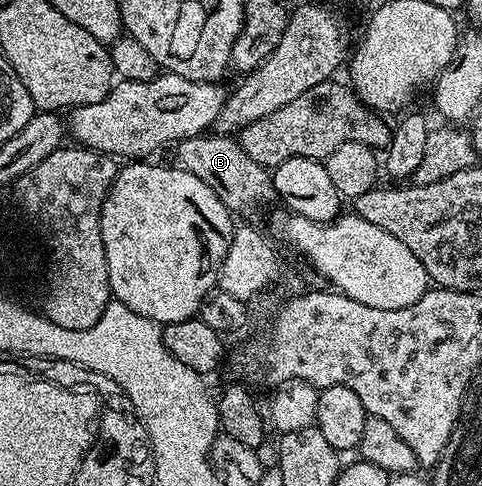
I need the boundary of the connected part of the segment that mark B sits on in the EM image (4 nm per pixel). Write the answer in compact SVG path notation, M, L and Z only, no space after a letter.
M213 132L197 134L194 138L185 138L177 143L177 165L183 170L200 176L208 188L220 196L220 200L232 212L238 212L245 206L254 206L257 202L266 202L275 197L274 179L271 171L265 166L256 164L248 152L244 152L241 141L234 136L223 136Z

